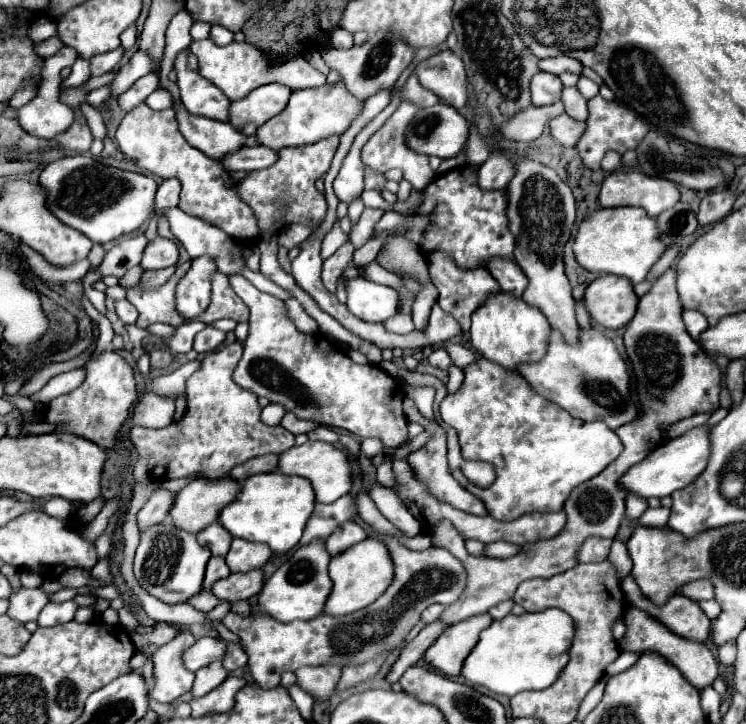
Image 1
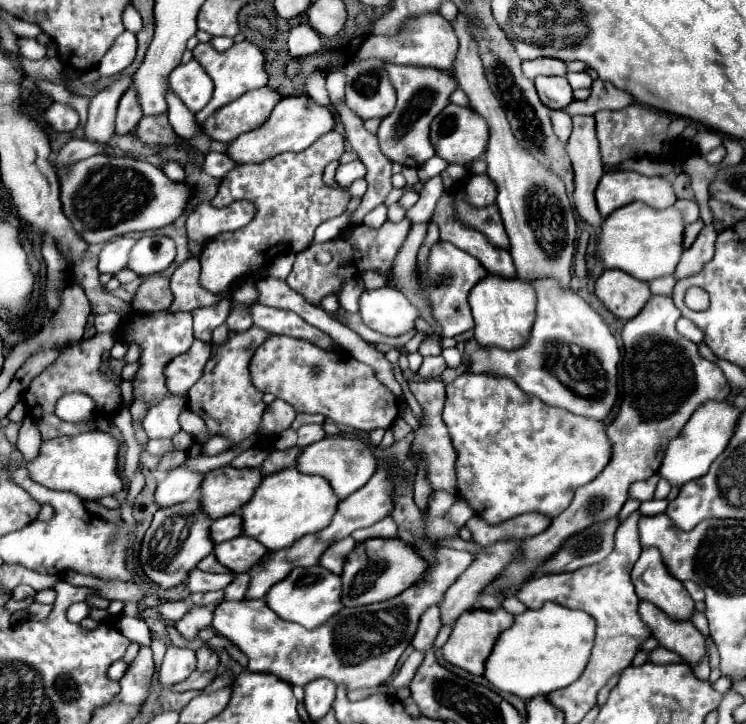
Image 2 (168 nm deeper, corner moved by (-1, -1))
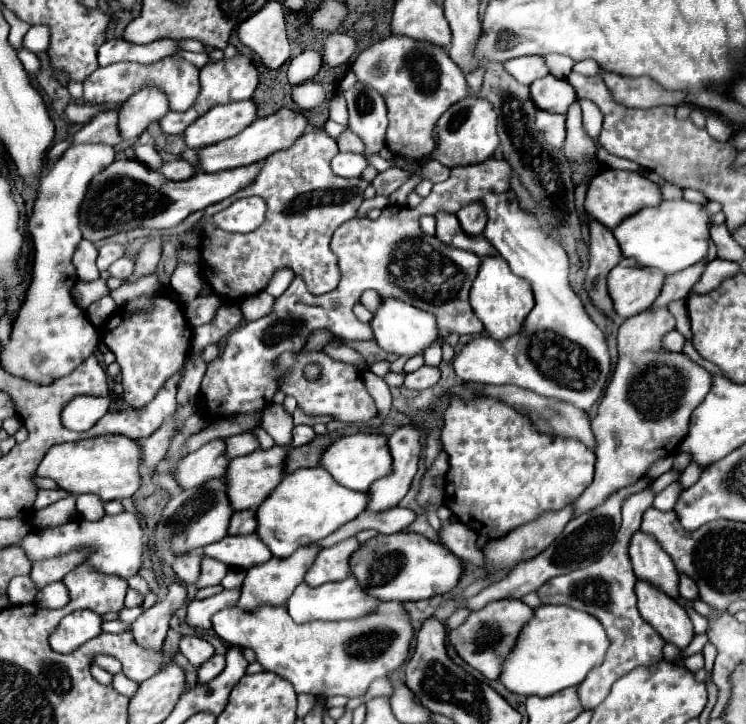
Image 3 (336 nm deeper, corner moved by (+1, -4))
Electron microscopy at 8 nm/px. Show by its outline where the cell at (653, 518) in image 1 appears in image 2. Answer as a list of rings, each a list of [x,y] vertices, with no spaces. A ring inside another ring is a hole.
[[[650,499],[640,505],[640,511],[642,515],[660,515],[666,511],[666,507],[668,507],[666,499]]]

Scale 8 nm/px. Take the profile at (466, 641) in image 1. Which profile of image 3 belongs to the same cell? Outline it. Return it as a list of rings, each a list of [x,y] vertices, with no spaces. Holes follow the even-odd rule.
[[[498,600],[472,612],[464,624],[448,634],[448,640],[466,664],[484,674],[488,680],[496,680],[502,660],[510,654],[510,648],[514,646],[514,636],[518,636],[518,628],[522,628],[522,624],[530,620],[530,616],[532,608],[528,608],[520,600]]]

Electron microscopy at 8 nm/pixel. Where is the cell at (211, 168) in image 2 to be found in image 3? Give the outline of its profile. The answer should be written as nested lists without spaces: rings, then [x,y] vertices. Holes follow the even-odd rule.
[[[174,160],[174,162],[164,162],[164,166],[158,172],[164,174],[168,180],[188,180],[196,174],[196,168],[186,160]]]

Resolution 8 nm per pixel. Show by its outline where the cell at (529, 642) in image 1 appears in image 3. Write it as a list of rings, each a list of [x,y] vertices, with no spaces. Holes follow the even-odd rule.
[[[540,606],[520,630],[512,652],[502,662],[498,680],[514,694],[550,696],[558,690],[578,686],[586,674],[602,662],[606,648],[608,636],[594,616],[570,606]]]

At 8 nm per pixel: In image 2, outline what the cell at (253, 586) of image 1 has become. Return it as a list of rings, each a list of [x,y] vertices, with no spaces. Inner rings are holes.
[[[192,569],[192,573],[188,573],[186,577],[186,585],[192,593],[216,591],[216,589],[224,589],[232,579],[234,579],[234,573],[214,575],[214,573],[204,573],[200,569]]]

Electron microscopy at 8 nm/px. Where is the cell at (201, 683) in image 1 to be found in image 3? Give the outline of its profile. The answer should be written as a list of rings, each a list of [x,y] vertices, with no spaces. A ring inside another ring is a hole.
[[[182,636],[180,652],[190,660],[194,668],[200,668],[204,662],[208,662],[214,656],[214,648],[198,636]]]

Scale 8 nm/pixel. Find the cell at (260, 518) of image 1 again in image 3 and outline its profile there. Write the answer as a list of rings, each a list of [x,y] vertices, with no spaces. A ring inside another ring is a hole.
[[[302,468],[286,474],[274,492],[256,508],[256,534],[270,548],[272,556],[292,556],[300,546],[314,544],[346,522],[364,512],[368,496],[364,492],[350,492],[336,484],[324,468]]]

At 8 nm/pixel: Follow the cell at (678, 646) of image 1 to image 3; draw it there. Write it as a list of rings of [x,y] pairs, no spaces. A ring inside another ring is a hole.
[[[638,580],[636,584],[636,596],[640,616],[652,628],[656,628],[666,642],[678,646],[680,650],[684,650],[692,642],[694,638],[692,622],[686,610],[676,600],[672,600],[670,596],[642,580]]]

